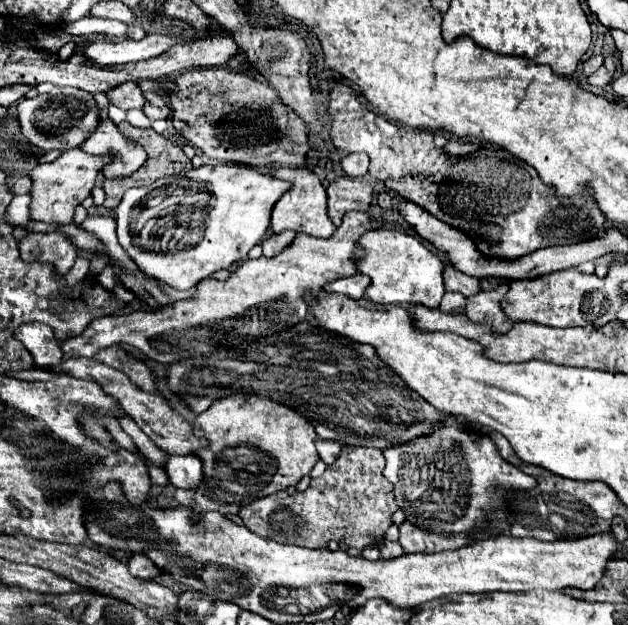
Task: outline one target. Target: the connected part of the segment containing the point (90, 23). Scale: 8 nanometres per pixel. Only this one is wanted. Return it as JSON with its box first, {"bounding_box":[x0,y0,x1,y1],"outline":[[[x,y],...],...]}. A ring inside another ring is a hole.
{"bounding_box":[62,16,127,37],"outline":[[[88,16],[75,22],[65,23],[62,29],[76,36],[99,33],[120,37],[126,34],[127,26],[116,20]]]}

